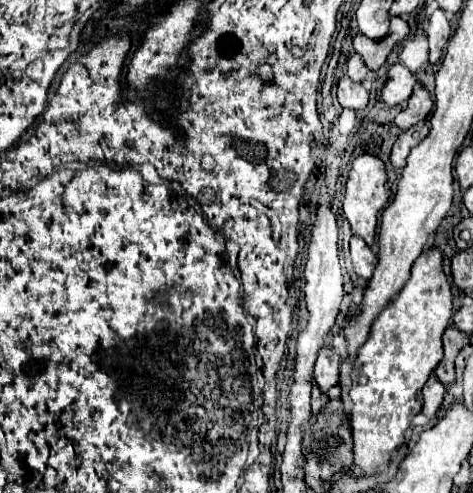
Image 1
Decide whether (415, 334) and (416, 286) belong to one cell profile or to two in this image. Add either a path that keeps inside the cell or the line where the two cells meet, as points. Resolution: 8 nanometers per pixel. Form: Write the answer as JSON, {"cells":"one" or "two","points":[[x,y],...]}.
{"cells":"one","points":[[417,334],[420,320]]}

